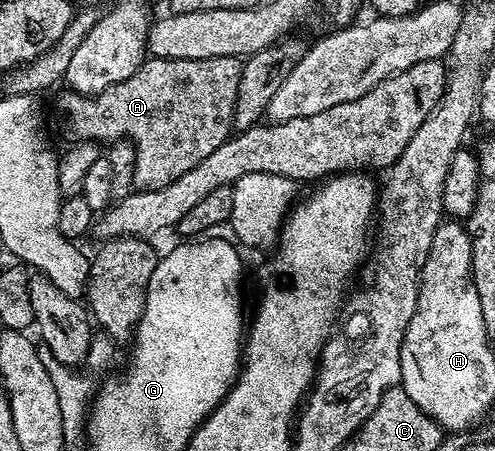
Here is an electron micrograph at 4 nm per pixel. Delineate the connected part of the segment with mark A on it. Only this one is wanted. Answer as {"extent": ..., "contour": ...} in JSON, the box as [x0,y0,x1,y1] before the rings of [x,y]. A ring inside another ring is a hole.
{"extent":[57,56,242,192],"contour":[[[158,56],[146,58],[139,66],[139,70],[135,70],[135,74],[131,74],[131,78],[123,78],[123,82],[115,82],[115,86],[107,86],[107,90],[103,90],[94,96],[81,96],[78,92],[65,90],[65,93],[57,100],[57,112],[61,115],[66,130],[73,135],[72,139],[74,141],[91,140],[102,142],[101,140],[105,140],[104,142],[112,142],[124,139],[130,140],[135,146],[134,189],[139,192],[163,190],[163,186],[171,186],[171,182],[175,182],[175,178],[183,178],[183,174],[187,174],[187,170],[191,170],[191,166],[199,166],[199,162],[203,162],[203,158],[207,158],[207,154],[219,150],[219,146],[223,146],[223,142],[229,139],[234,131],[233,115],[235,114],[235,102],[239,94],[241,65],[242,61],[238,58],[159,58]]]}

